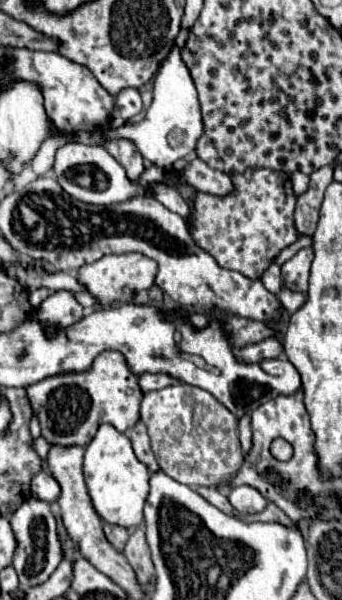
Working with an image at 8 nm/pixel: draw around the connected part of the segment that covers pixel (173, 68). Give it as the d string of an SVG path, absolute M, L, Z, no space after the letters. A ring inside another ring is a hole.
M173 47L167 59L161 63L159 73L153 81L153 103L145 111L143 121L125 123L121 127L111 127L105 131L109 139L129 139L135 143L143 159L155 163L157 167L173 165L179 159L185 159L195 151L197 139L203 135L203 119L197 101L197 91L189 75L187 65L181 59L179 47Z

